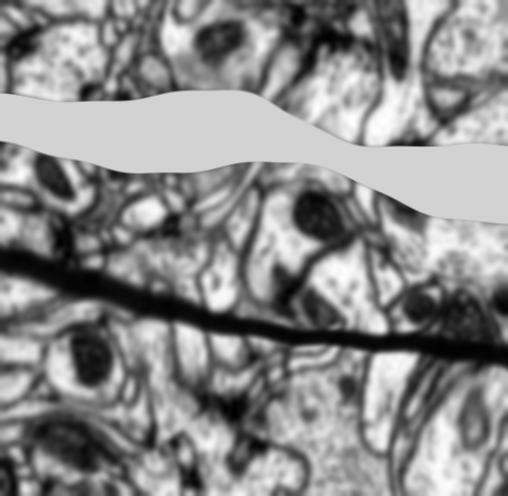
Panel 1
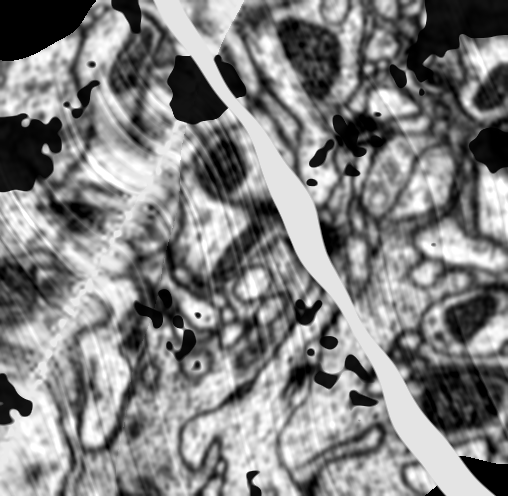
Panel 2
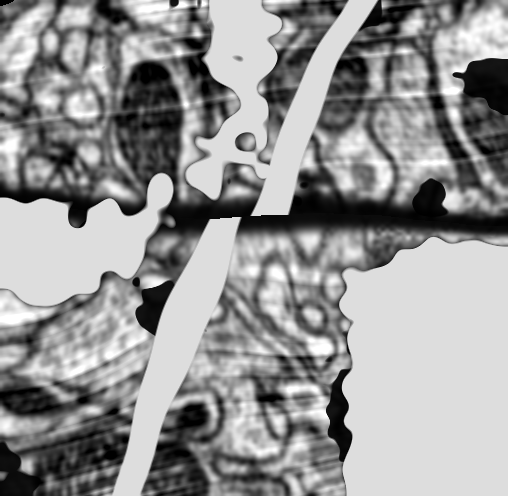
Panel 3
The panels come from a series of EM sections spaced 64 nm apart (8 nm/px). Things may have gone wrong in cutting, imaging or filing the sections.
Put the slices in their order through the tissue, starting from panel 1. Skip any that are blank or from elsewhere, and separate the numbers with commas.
1, 2, 3

